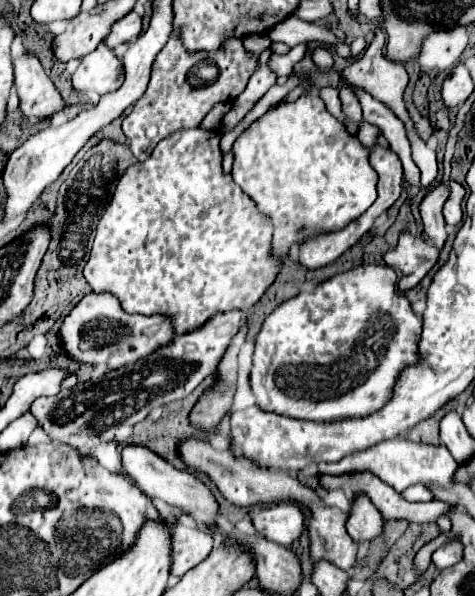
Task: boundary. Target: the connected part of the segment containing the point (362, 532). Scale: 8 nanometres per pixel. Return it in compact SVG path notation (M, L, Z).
M356 496L352 508L348 512L346 530L354 542L374 540L382 534L382 516L374 504L370 504L368 496Z

